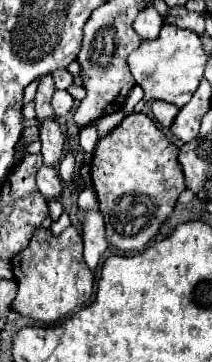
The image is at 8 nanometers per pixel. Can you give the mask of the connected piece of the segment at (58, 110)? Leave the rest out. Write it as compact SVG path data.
M55 90L53 100L51 100L55 116L67 116L69 110L73 108L73 104L75 104L75 100L73 100L73 96L67 90Z

